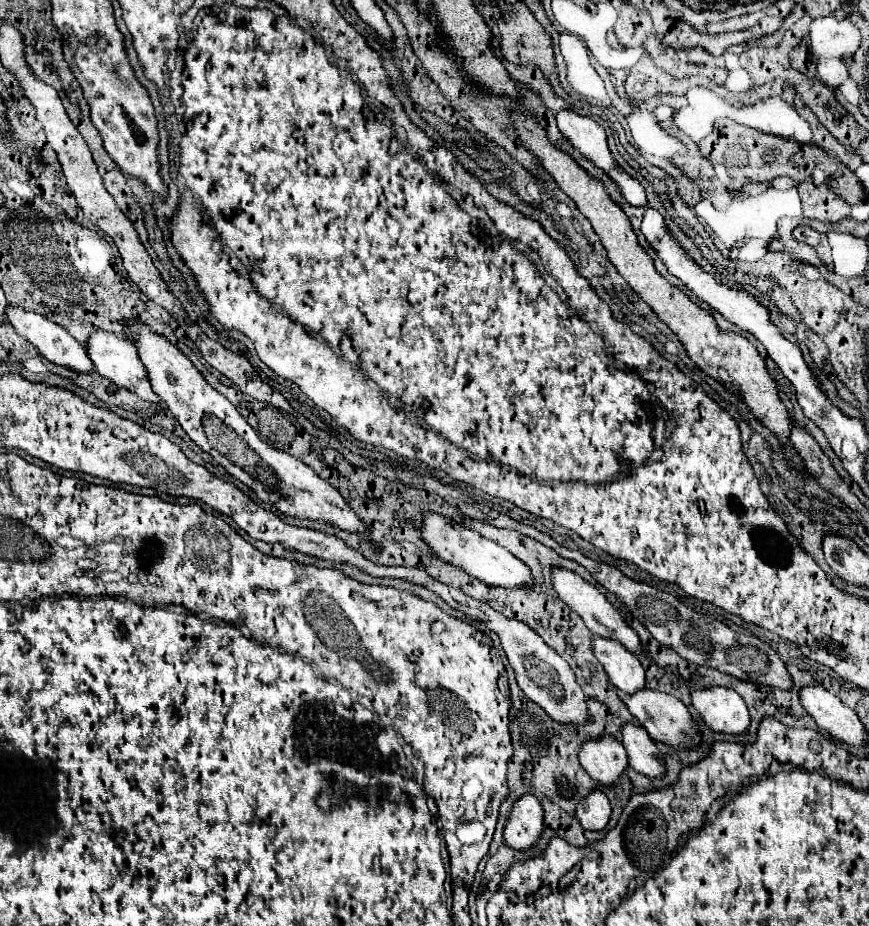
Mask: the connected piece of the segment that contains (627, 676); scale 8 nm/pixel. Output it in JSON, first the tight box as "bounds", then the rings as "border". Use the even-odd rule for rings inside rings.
{"bounds":[593,636,645,694],"border":[[[595,636],[593,652],[603,664],[615,688],[625,694],[635,694],[645,688],[645,668],[627,648],[623,648],[615,640],[603,640]]]}

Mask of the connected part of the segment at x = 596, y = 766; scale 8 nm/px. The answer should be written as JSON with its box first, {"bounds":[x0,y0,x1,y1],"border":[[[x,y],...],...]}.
{"bounds":[579,736,629,786],"border":[[[613,736],[585,742],[579,750],[579,762],[585,772],[603,786],[615,786],[615,782],[629,768],[627,752],[623,744]]]}

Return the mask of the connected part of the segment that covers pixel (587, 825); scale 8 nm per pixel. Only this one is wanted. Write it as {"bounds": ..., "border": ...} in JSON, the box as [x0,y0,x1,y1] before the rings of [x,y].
{"bounds":[575,790,611,830],"border":[[[593,790],[579,804],[575,816],[579,818],[585,830],[603,830],[611,818],[611,804],[601,790]]]}

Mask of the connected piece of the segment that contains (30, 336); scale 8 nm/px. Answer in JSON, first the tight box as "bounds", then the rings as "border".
{"bounds":[7,306,95,374],"border":[[[9,306],[7,312],[7,322],[13,324],[13,328],[17,330],[17,334],[21,334],[23,338],[27,338],[37,350],[41,356],[45,356],[49,362],[57,364],[57,366],[63,366],[63,368],[69,368],[69,370],[75,370],[75,372],[83,372],[83,374],[89,374],[89,372],[95,372],[95,366],[91,364],[91,358],[87,356],[87,350],[83,344],[79,344],[65,328],[61,328],[59,324],[53,324],[51,320],[47,320],[45,316],[39,316],[35,312],[25,312],[21,308],[13,308]]]}

